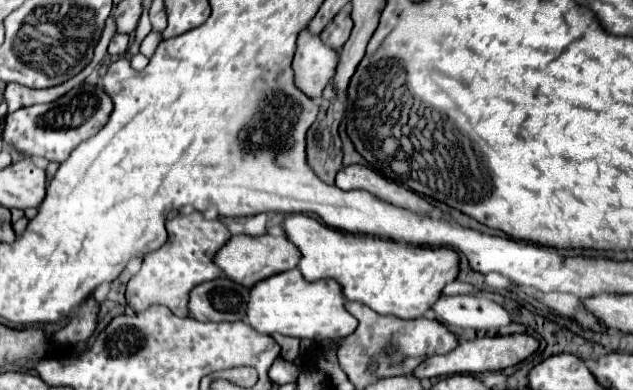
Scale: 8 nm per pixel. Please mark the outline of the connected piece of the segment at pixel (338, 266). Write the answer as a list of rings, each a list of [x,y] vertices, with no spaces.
[[[287,215],[281,223],[287,239],[299,247],[301,259],[299,259],[299,271],[305,281],[319,281],[319,279],[333,279],[341,285],[345,299],[359,301],[379,315],[393,315],[399,319],[417,319],[423,317],[429,305],[437,301],[441,295],[441,289],[457,277],[459,271],[459,257],[453,249],[437,249],[437,247],[417,247],[409,243],[399,243],[393,239],[379,239],[371,235],[353,235],[343,233],[337,229],[331,229],[323,223],[319,223],[313,217],[307,215]]]

